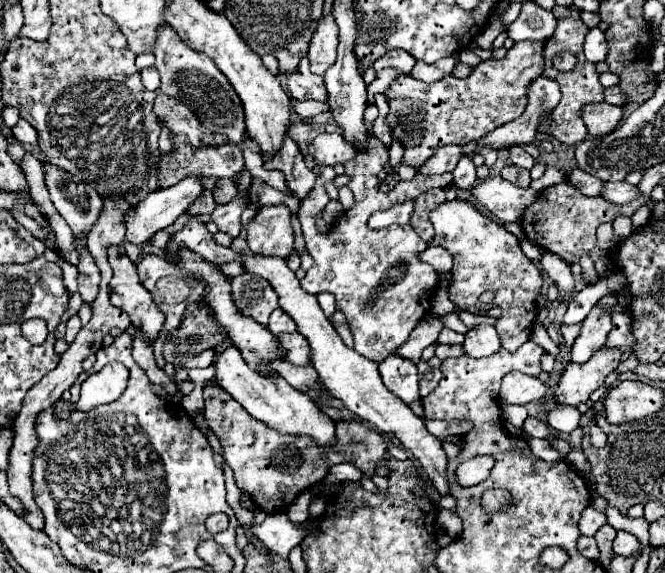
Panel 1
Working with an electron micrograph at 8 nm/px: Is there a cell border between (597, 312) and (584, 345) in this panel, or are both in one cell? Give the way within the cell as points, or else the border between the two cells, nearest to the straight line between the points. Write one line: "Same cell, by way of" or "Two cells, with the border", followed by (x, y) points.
Same cell, by way of (586, 329)

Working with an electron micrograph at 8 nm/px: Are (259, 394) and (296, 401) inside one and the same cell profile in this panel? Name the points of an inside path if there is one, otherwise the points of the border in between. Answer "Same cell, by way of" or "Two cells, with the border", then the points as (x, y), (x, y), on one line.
Same cell, by way of (277, 400)

